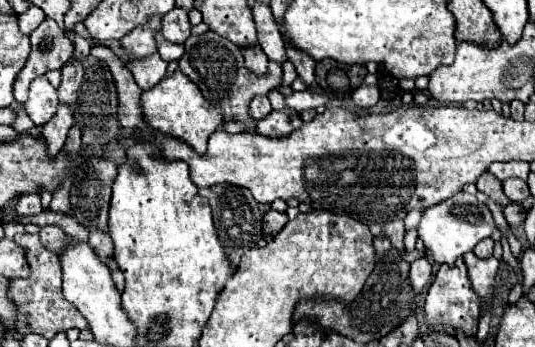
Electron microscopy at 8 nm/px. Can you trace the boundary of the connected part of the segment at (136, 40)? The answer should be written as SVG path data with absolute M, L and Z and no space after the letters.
M151 18L145 26L133 28L125 38L121 38L123 48L133 56L133 58L145 58L157 52L155 44L155 32L161 28L161 18Z

